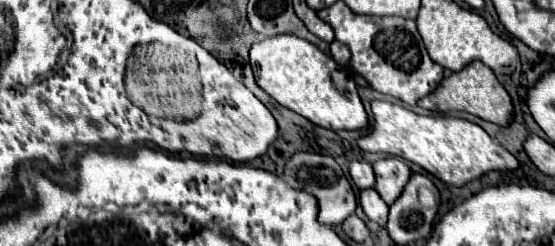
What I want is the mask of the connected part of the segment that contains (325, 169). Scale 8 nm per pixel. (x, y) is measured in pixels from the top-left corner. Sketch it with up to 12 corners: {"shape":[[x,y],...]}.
{"shape":[[295,153],[283,179],[317,197],[319,223],[337,227],[357,197],[333,157]]}

